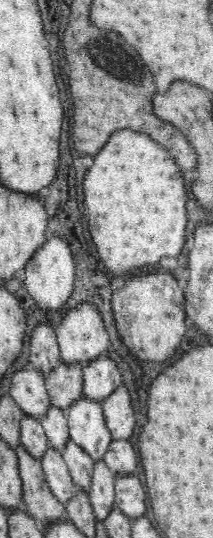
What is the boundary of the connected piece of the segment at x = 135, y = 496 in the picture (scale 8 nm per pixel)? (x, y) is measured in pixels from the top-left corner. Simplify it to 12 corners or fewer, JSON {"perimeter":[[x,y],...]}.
{"perimeter":[[138,473],[116,477],[115,505],[130,521],[146,513]]}

